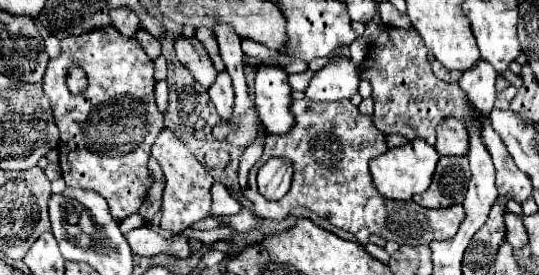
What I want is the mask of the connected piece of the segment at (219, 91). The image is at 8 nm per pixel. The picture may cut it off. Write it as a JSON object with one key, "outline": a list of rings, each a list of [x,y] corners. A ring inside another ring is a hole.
{"outline":[[[226,71],[218,73],[214,85],[210,87],[210,101],[214,103],[214,107],[220,113],[222,121],[230,121],[232,119],[232,109],[234,109],[234,89],[232,89],[232,79]]]}

